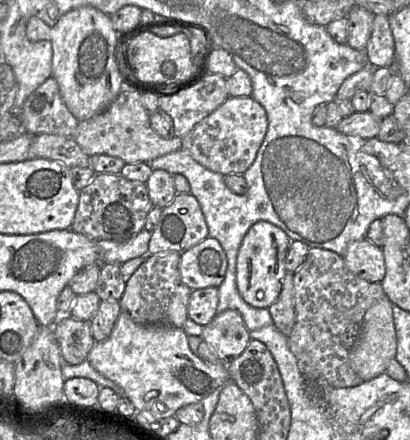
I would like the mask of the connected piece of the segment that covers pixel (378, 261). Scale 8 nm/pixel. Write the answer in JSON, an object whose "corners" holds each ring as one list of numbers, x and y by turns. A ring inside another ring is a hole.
{"corners":[[367,238,351,242,343,260,354,275,369,282,381,283,385,273,385,260,382,247]]}

